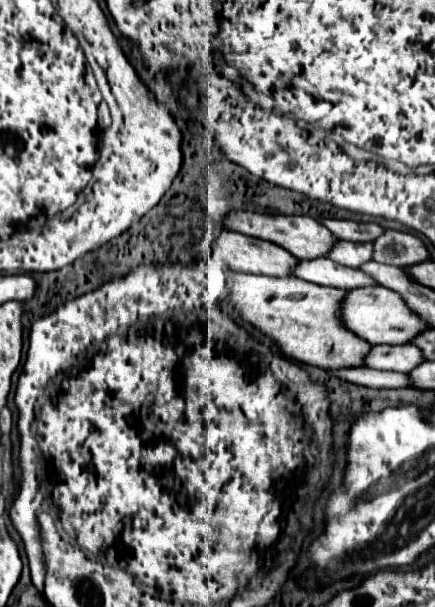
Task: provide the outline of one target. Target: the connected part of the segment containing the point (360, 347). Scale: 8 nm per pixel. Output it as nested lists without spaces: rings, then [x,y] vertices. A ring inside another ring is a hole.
[[[227,271],[229,301],[237,315],[273,339],[283,355],[321,369],[361,367],[363,355],[371,345],[355,339],[351,331],[343,331],[335,319],[337,305],[345,291],[307,283],[295,277],[267,277]]]

